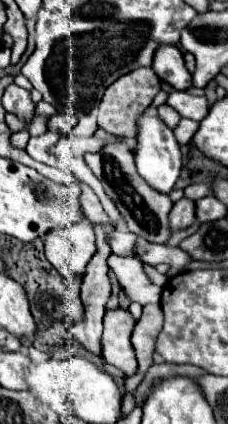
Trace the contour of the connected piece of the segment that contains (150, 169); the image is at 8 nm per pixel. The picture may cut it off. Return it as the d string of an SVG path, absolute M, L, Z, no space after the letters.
M142 112L136 118L136 168L138 174L158 192L168 194L172 190L172 186L176 184L178 176L180 176L180 168L182 168L182 154L180 154L180 144L174 138L174 132L152 112Z

